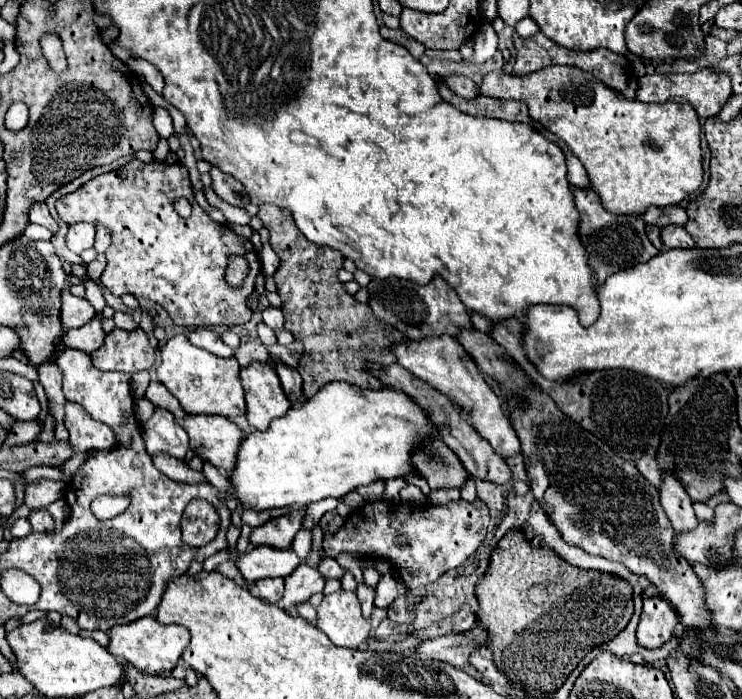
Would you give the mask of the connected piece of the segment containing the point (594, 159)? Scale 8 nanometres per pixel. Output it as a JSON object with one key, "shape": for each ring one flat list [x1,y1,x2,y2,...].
{"shape":[[546,67,534,75,516,77,502,71,488,73,480,85,480,93,494,99,526,101,530,117,558,135,572,153,582,161,590,187,602,201,606,211,616,215,642,215,650,205,678,205,702,185,702,151,700,151,700,119,690,103,668,101,664,105,644,105,640,101,622,99,616,91,598,83,590,73,578,67]]}

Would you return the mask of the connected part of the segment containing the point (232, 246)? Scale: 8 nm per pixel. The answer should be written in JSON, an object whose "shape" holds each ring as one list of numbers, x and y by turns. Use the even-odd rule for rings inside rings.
{"shape":[[134,159,126,165,124,179,122,179,122,173,124,171,112,171,112,173,98,175,98,177,90,179,86,185,82,185,78,191,64,195,56,201,56,211,64,223,72,225,72,223,86,221,86,223,104,225,112,231,114,245,110,245,106,251,108,265,100,277,102,285,106,289,110,289,112,295,116,295,116,297,130,293,140,299,150,299,152,303,162,305,170,313,172,319,212,319,212,321,174,321,176,325,234,327,234,325,248,323,252,317,252,309,248,307,248,297,252,295,252,291,256,287,256,279,260,275,260,259,258,259,258,253,254,251,252,243,248,239,238,237,230,227,210,221,210,217,202,211,202,207,194,199,192,183,190,183,184,163,166,165,164,161,142,163,142,161],[178,197,188,199,188,203,192,205,192,215,188,219,182,219,174,211,174,201],[230,253,240,253,250,263,250,275,248,275,246,283,238,289,224,283,224,267,226,267,226,257]]}

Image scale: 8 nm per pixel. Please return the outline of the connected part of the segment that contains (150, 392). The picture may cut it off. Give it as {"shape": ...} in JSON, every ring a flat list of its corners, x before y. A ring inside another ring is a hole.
{"shape":[[152,381,150,385,148,385,148,389,146,389,146,393,144,393,144,397,148,399,148,401,152,401,156,407,162,407,162,409,168,409,176,419,184,419,184,417,188,417,186,415,186,411,182,411,182,407,180,407,180,403,158,383,158,381]]}

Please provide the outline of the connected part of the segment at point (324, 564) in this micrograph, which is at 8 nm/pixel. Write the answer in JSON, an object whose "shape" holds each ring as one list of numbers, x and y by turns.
{"shape":[[324,555,324,557,320,559,320,563,318,563,318,571,320,571,326,579,332,579,332,577,340,579,340,577,344,575,344,569,336,563,336,559,332,559,332,557,328,557,328,555]]}

